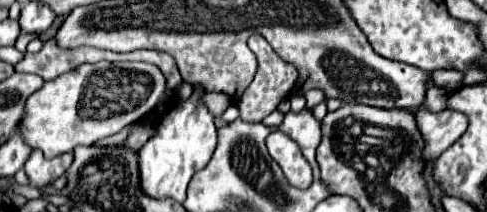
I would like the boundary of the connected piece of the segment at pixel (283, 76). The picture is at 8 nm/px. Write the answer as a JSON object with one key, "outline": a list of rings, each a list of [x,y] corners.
{"outline":[[[253,34],[249,38],[249,48],[255,52],[257,60],[259,60],[259,68],[257,68],[257,74],[253,78],[253,82],[249,84],[249,88],[243,92],[243,96],[237,100],[237,108],[241,112],[241,120],[245,122],[261,122],[267,114],[271,114],[277,104],[287,98],[299,78],[297,74],[297,68],[289,62],[285,62],[283,58],[277,56],[277,52],[269,46],[269,42],[261,36],[261,34]]]}

